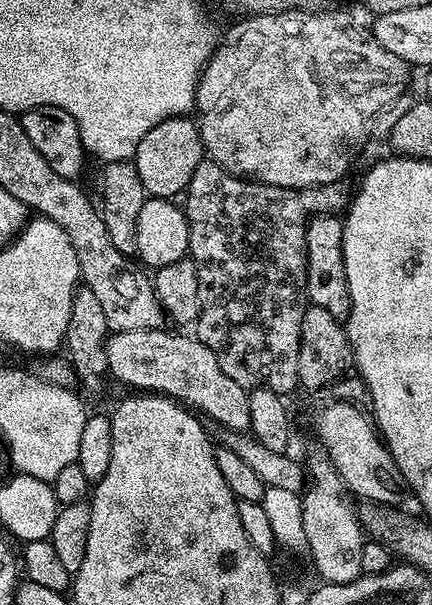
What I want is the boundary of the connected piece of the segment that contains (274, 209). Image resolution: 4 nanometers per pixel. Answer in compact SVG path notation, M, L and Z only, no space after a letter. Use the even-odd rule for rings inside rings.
M204 160L197 168L197 172L193 172L193 180L189 180L185 191L185 213L187 215L187 223L189 224L189 257L197 268L197 276L199 277L199 320L194 323L193 330L200 342L204 342L213 352L213 356L217 356L217 364L221 364L221 372L225 372L225 376L229 376L229 380L233 380L237 384L241 384L243 389L250 392L257 389L272 390L284 396L290 395L291 389L299 386L299 373L297 372L297 360L299 359L299 341L301 340L301 320L305 316L308 308L307 301L307 224L317 214L334 214L346 211L352 197L352 191L347 191L348 183L346 181L334 182L333 184L325 184L324 186L310 186L304 190L294 190L293 188L277 188L273 184L265 184L264 182L253 182L250 178L241 178L237 174L231 174L225 168L221 168L215 162Z

